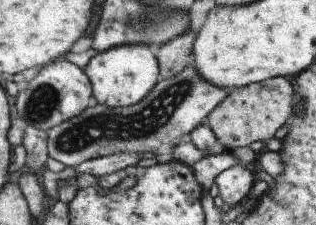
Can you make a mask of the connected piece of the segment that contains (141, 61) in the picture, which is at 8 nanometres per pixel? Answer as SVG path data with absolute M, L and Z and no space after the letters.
M119 45L91 57L82 69L91 84L93 98L105 107L125 107L139 103L153 89L159 77L157 59L149 45Z

